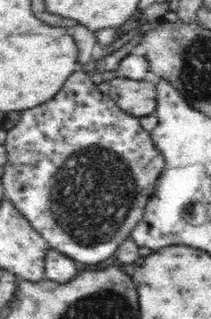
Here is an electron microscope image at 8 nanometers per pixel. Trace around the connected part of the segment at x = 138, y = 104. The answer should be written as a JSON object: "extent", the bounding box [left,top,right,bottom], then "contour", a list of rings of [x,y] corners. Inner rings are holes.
{"extent":[108,75,156,119],"contour":[[[118,75],[109,81],[108,96],[133,117],[141,119],[156,112],[156,85]]]}

